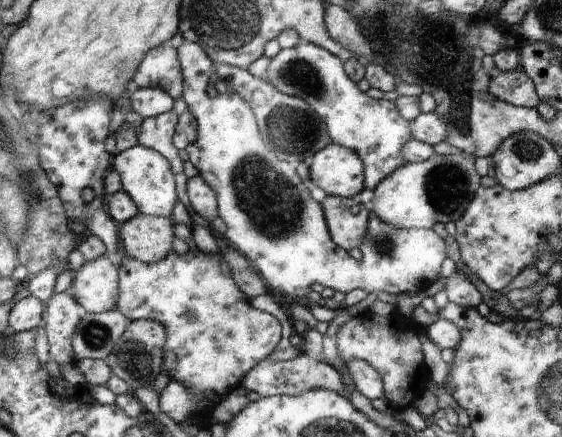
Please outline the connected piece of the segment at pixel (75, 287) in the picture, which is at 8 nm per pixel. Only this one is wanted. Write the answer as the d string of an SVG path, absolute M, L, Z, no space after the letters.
M106 254L86 261L72 274L71 294L86 312L101 313L117 306L118 271Z

